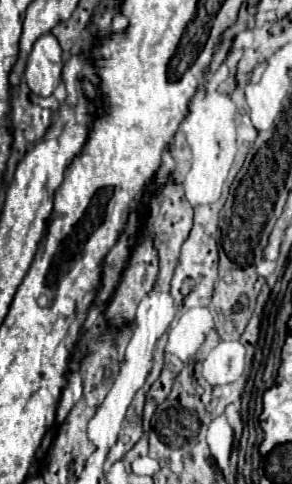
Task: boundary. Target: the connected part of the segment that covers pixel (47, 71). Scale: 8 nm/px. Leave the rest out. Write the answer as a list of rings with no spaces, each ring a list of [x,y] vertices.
[[[51,33],[41,35],[33,43],[33,51],[25,67],[25,81],[29,89],[41,97],[53,95],[55,87],[61,81],[61,69],[63,69],[63,59],[57,39]]]

